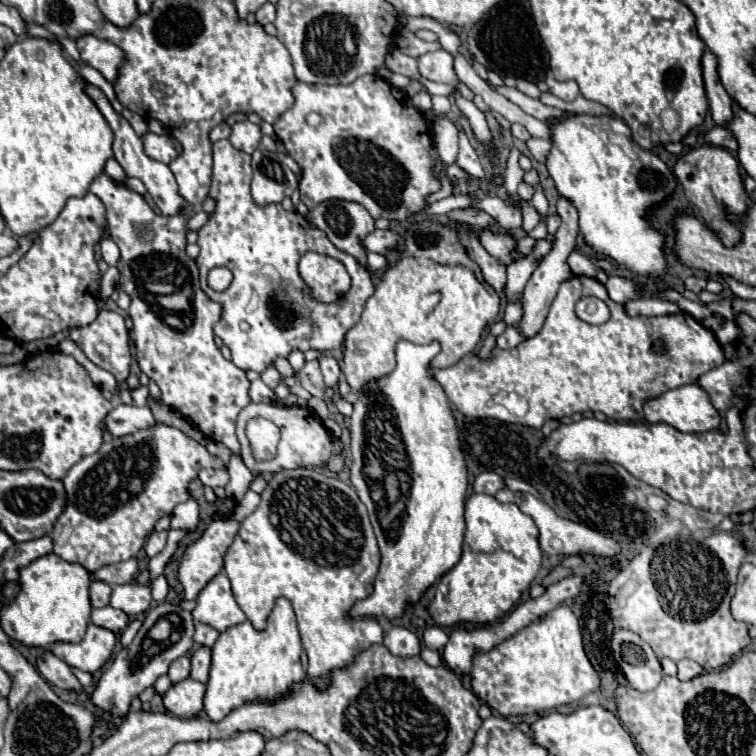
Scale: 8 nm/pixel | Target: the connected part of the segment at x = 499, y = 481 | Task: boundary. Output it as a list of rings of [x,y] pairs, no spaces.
[[[481,472],[481,474],[475,478],[475,482],[473,482],[473,490],[475,490],[475,492],[481,492],[481,494],[491,494],[491,496],[495,496],[497,490],[501,490],[501,488],[505,488],[503,478],[497,476],[495,472]]]

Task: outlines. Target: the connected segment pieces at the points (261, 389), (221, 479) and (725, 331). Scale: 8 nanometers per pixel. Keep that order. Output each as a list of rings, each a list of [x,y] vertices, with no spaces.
[[[255,380],[251,382],[251,390],[249,390],[249,396],[254,403],[259,402],[275,402],[275,394],[273,390],[263,382],[263,380]]]
[[[205,468],[199,472],[199,480],[203,482],[203,486],[209,488],[217,488],[217,486],[225,486],[229,482],[229,474],[227,470],[215,470],[215,468]]]
[[[727,320],[727,322],[715,332],[715,338],[717,338],[717,342],[719,342],[721,346],[733,342],[735,336],[739,336],[739,328],[735,328],[735,322],[731,322],[731,320]]]

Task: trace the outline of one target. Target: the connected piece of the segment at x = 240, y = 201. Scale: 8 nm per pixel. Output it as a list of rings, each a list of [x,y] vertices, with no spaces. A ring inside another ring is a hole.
[[[217,140],[213,144],[213,180],[209,192],[209,196],[217,200],[217,206],[209,222],[199,230],[197,244],[201,252],[197,256],[197,264],[201,270],[203,290],[207,292],[207,296],[211,296],[211,300],[221,304],[221,320],[215,324],[215,334],[231,348],[231,358],[239,368],[263,372],[269,366],[273,366],[277,358],[287,358],[291,350],[301,350],[301,352],[337,350],[343,344],[345,334],[359,322],[363,306],[375,288],[367,270],[363,270],[353,256],[339,252],[327,240],[327,236],[323,236],[319,228],[307,222],[305,216],[301,216],[299,212],[287,212],[283,210],[281,204],[267,204],[267,206],[255,204],[249,194],[249,184],[251,184],[251,156],[231,148],[229,140]],[[309,250],[335,256],[339,262],[343,262],[343,266],[351,276],[351,290],[347,298],[339,298],[331,304],[323,304],[311,296],[309,288],[303,284],[303,278],[299,276],[297,270],[301,256]],[[217,266],[225,266],[227,270],[233,272],[233,282],[225,292],[215,292],[207,284],[209,270]]]

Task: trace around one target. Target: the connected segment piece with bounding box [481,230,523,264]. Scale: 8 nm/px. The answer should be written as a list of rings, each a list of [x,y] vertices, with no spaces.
[[[483,230],[481,244],[491,256],[499,258],[505,264],[511,264],[511,260],[517,260],[519,256],[523,256],[523,254],[515,252],[515,240],[509,234],[493,234],[489,230]]]

